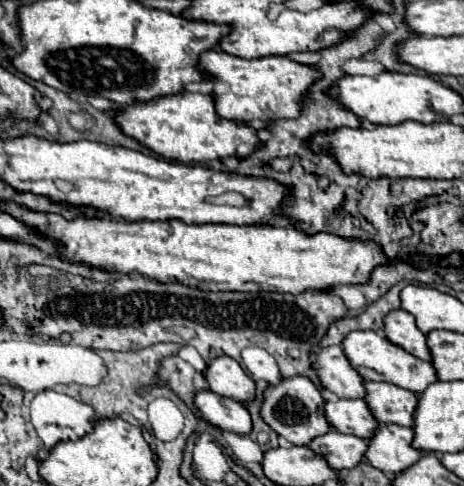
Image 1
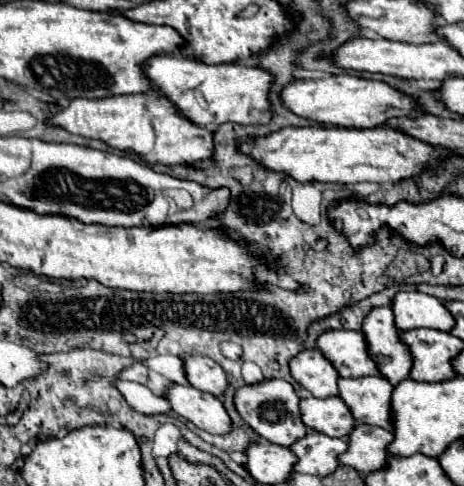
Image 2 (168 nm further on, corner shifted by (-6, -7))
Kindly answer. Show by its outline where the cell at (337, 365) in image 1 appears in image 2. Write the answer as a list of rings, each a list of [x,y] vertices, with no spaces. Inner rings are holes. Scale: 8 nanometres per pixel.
[[[317,349],[299,351],[299,355],[291,357],[289,367],[291,367],[291,377],[313,397],[323,399],[339,395],[337,391],[339,373]]]

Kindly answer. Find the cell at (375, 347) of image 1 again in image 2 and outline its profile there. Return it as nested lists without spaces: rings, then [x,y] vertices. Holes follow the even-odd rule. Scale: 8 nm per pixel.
[[[325,329],[317,335],[315,349],[339,371],[341,377],[379,375],[375,361],[367,351],[367,343],[359,331]]]

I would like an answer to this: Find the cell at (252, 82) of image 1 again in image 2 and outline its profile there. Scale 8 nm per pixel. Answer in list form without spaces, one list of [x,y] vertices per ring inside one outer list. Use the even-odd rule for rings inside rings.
[[[163,52],[141,63],[143,73],[151,81],[153,89],[167,97],[177,111],[197,125],[221,125],[227,121],[257,125],[269,123],[271,105],[267,101],[273,75],[259,67],[243,67],[233,63],[207,65],[195,59],[187,59],[179,52]]]

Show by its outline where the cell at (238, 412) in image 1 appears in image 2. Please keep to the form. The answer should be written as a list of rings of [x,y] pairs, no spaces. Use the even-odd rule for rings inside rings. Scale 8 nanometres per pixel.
[[[169,385],[165,399],[177,417],[191,421],[195,427],[209,433],[229,433],[231,419],[221,401],[209,393],[203,393],[191,385]]]

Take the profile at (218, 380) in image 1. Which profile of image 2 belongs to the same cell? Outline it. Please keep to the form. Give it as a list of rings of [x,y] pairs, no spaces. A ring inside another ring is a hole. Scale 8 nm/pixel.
[[[189,355],[187,359],[183,359],[183,367],[187,381],[195,389],[211,393],[215,397],[227,389],[227,373],[213,359],[203,355]]]

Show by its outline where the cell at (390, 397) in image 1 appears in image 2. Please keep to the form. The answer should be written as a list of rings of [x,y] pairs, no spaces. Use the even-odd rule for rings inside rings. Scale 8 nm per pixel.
[[[359,377],[359,379],[339,379],[339,397],[351,407],[355,421],[377,425],[383,429],[391,427],[391,391],[393,385],[383,377]]]

